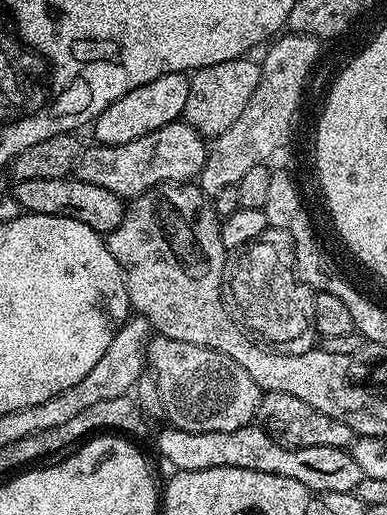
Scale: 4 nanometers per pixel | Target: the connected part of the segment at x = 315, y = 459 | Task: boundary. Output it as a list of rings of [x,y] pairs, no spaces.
[[[164,426],[156,436],[156,448],[173,464],[176,472],[197,472],[211,468],[245,468],[258,470],[266,474],[278,474],[286,478],[294,478],[294,482],[302,482],[309,493],[355,492],[358,482],[365,475],[351,451],[330,446],[310,446],[309,448],[284,448],[268,437],[259,426],[249,426],[238,430],[222,430],[221,432],[182,432],[179,428]]]

